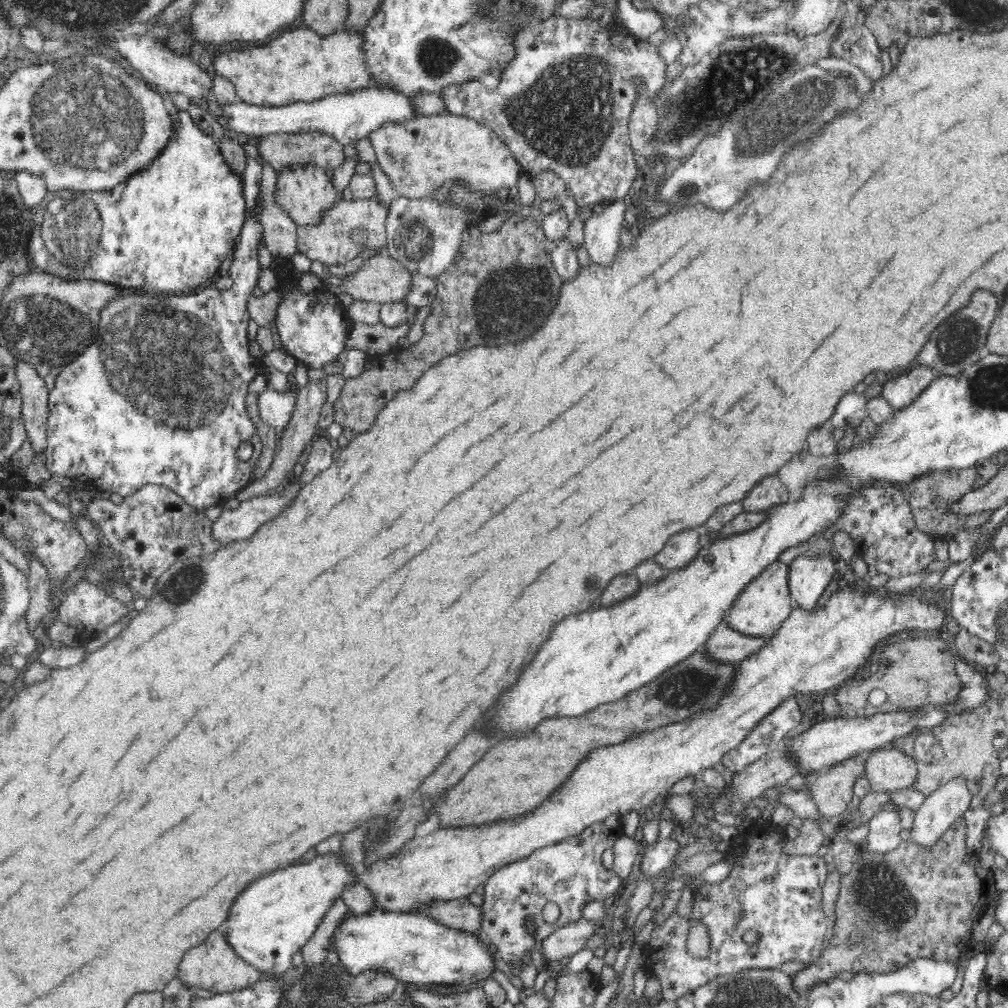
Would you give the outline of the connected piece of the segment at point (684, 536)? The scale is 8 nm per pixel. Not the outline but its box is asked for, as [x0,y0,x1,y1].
[655,529,700,569]

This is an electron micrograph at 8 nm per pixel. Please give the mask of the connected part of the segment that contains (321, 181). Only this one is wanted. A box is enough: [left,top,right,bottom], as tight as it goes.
[272,162,338,223]

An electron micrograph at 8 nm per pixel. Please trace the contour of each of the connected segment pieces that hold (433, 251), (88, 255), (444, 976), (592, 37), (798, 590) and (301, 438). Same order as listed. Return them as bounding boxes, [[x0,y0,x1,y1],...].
[[385,195,464,277],[28,104,249,292],[333,912,494,984],[438,18,673,207],[787,551,834,607],[234,377,326,502]]

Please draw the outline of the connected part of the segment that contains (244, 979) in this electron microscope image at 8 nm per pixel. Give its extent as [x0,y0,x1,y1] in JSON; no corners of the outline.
[175,932,262,994]

